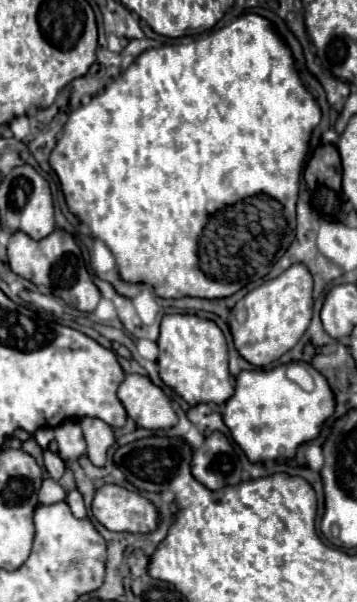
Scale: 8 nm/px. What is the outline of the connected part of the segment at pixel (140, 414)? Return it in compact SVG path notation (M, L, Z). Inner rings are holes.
M125 375L125 381L119 385L119 399L123 403L123 407L127 409L127 415L145 429L167 429L173 427L177 423L177 413L173 411L171 399L165 395L165 391L161 387L157 387L155 383L151 383L151 379L147 375Z

